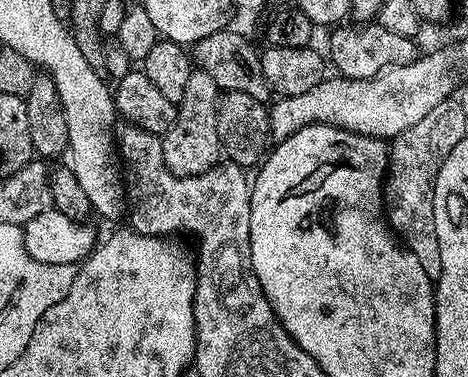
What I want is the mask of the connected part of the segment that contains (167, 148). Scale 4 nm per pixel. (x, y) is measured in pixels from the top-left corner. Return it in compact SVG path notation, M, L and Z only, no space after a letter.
M193 69L190 82L186 85L186 93L176 109L174 125L164 136L164 160L166 169L178 177L194 177L206 173L221 162L222 152L218 141L218 113L216 105L220 102L222 92L217 87L210 73Z

